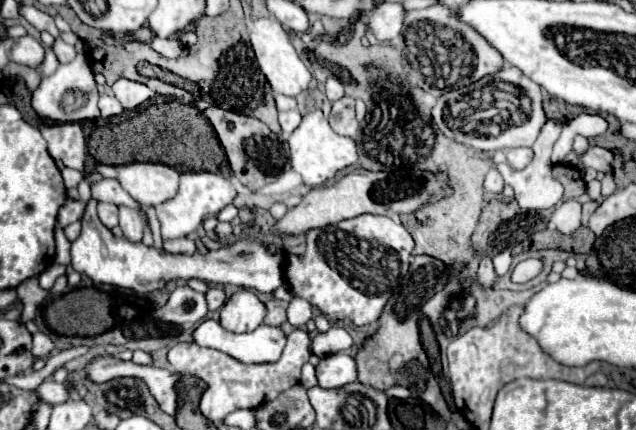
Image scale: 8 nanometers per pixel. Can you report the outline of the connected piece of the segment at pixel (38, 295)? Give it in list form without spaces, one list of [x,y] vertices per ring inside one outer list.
[[[32,277],[24,283],[20,283],[20,287],[16,287],[16,293],[22,301],[22,323],[28,323],[30,319],[34,319],[36,311],[40,309],[40,305],[46,301],[48,291],[44,291],[38,285],[38,279]]]

